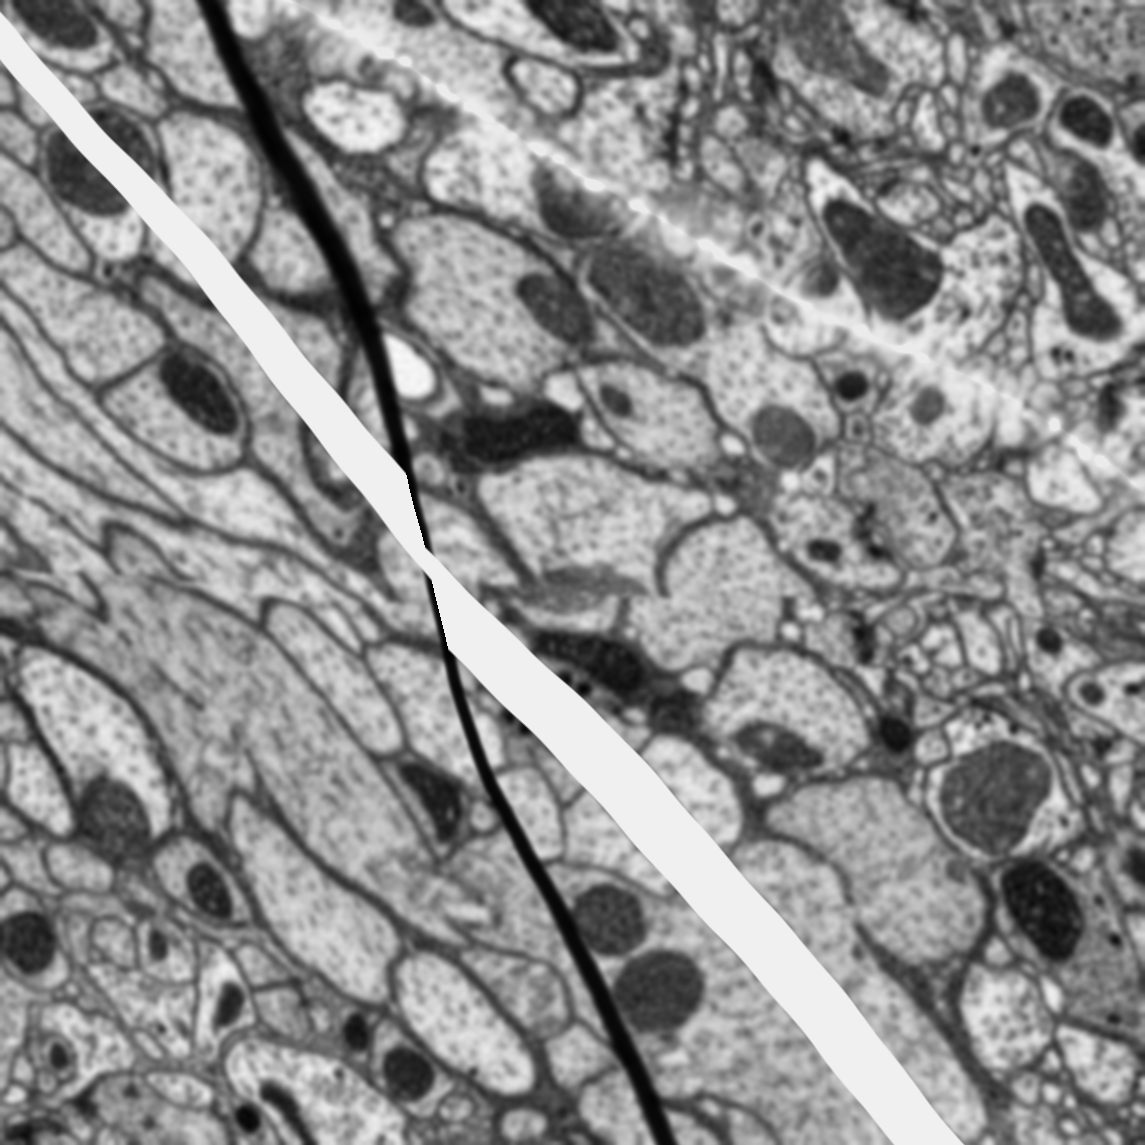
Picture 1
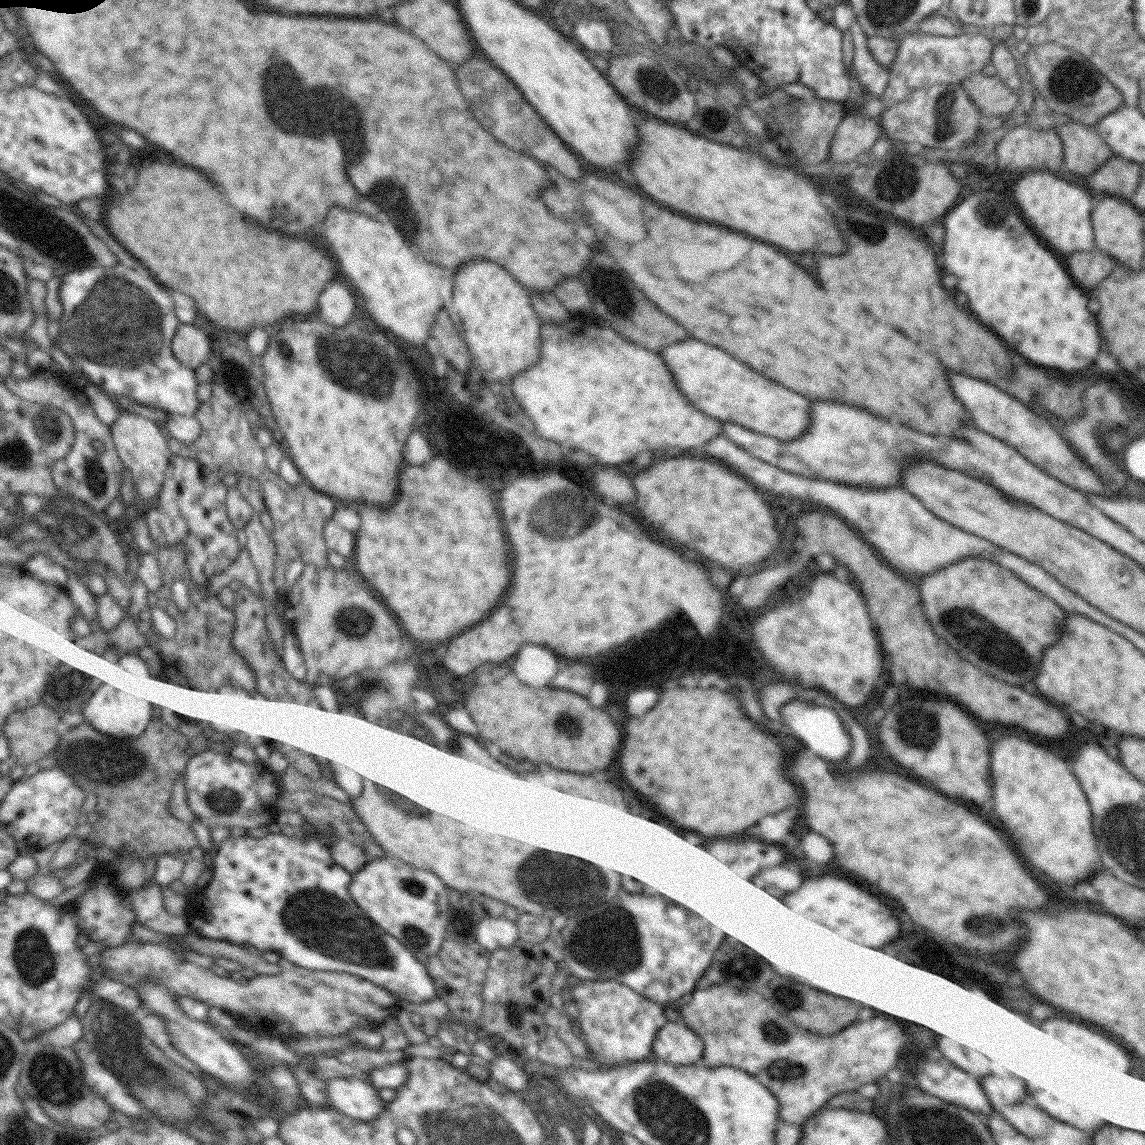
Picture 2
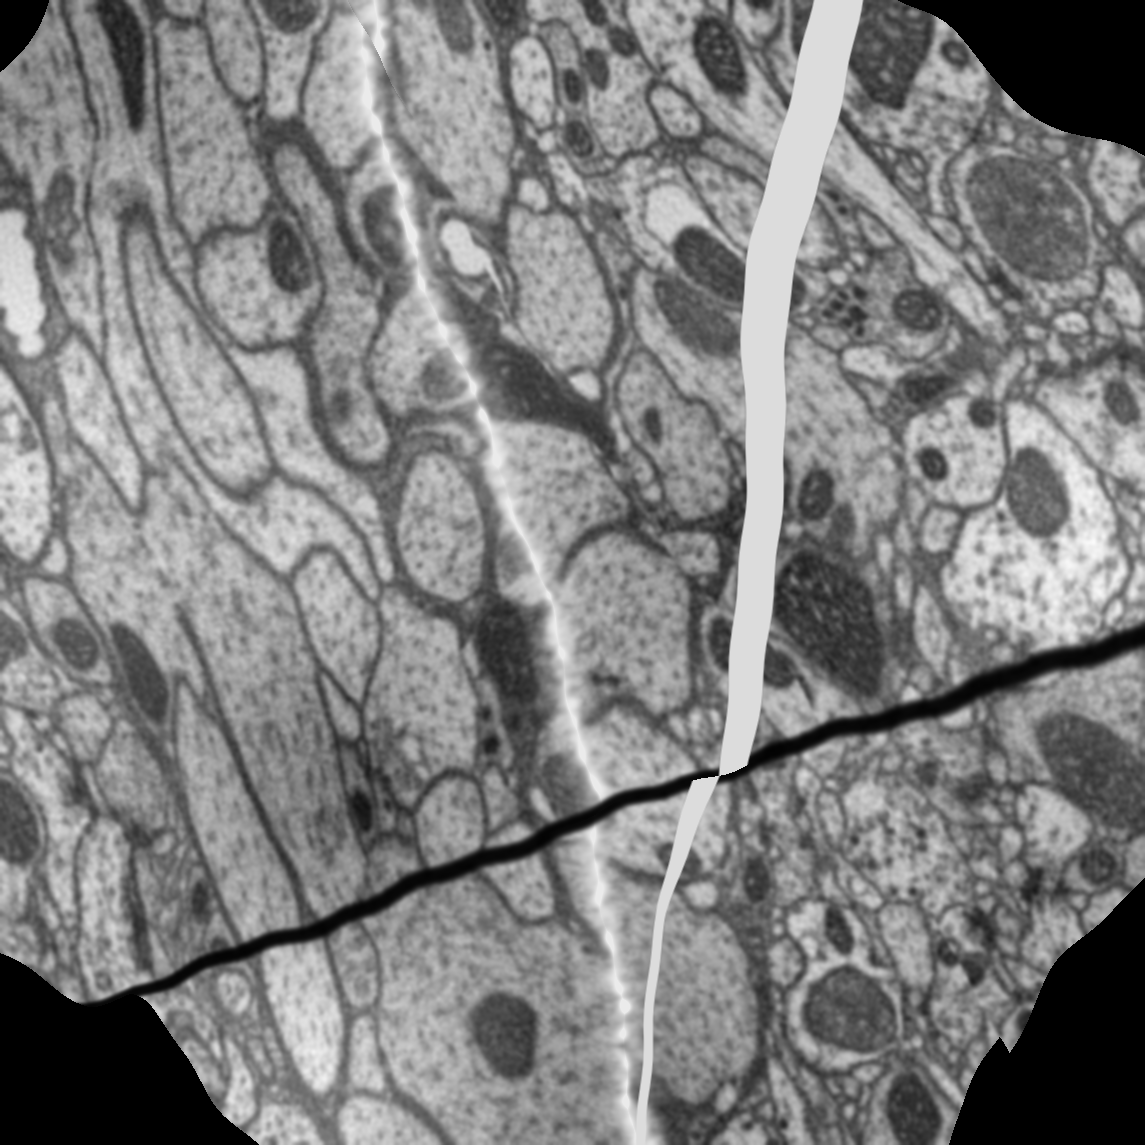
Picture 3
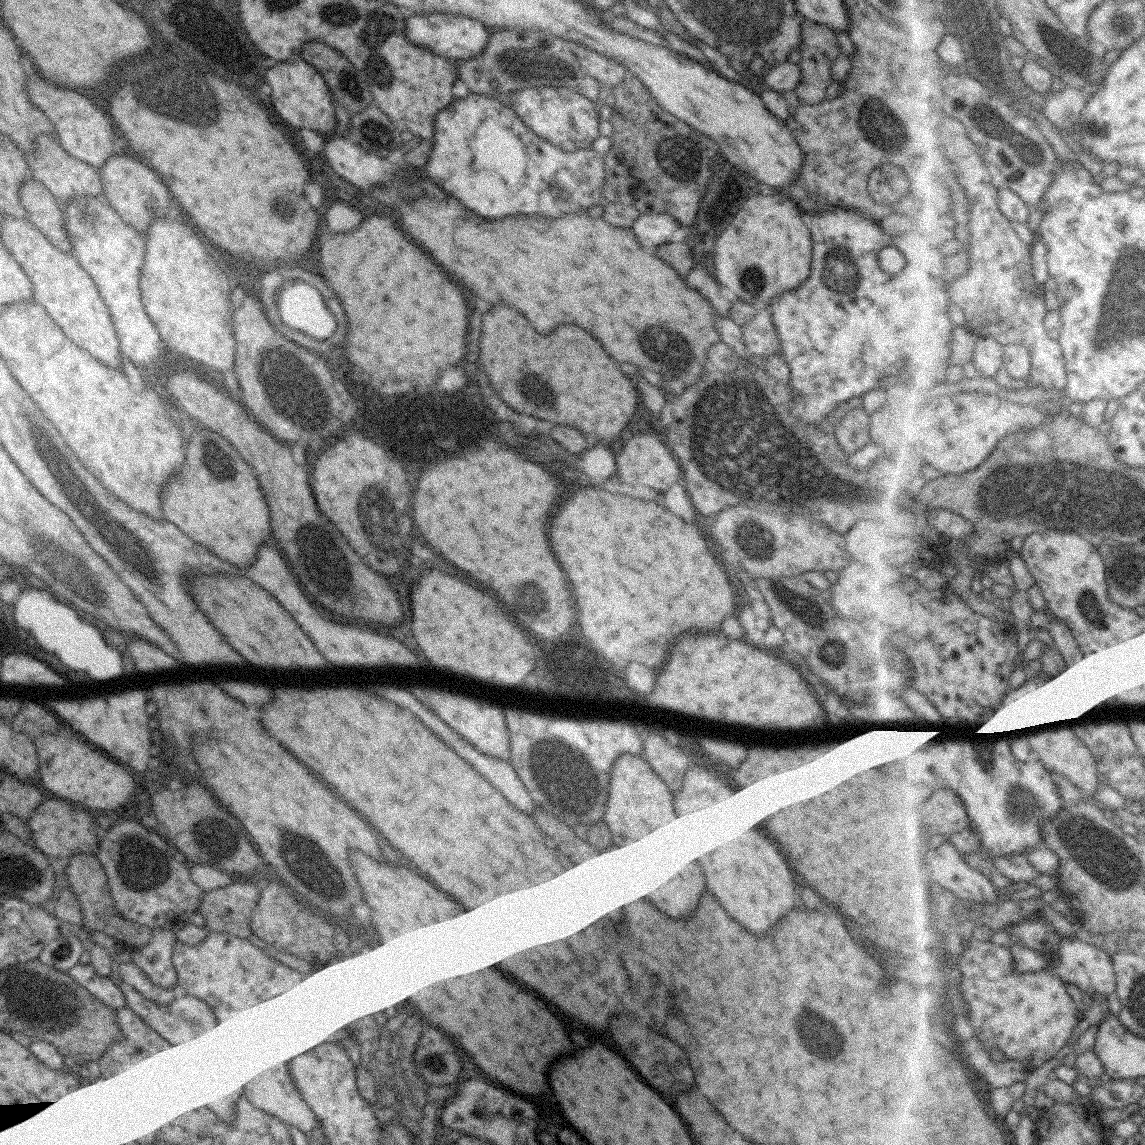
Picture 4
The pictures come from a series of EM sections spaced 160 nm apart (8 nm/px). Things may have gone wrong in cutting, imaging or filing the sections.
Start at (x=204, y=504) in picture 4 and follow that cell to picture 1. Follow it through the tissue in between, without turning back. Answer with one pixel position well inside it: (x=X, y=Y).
(x=179, y=404)

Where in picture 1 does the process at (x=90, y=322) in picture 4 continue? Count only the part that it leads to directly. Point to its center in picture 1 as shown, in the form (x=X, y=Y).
(x=16, y=187)

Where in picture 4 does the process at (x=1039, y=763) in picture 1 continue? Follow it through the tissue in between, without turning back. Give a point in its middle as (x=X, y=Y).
(x=1005, y=802)

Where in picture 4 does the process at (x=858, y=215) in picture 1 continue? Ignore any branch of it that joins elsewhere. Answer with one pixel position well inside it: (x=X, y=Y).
(x=849, y=327)

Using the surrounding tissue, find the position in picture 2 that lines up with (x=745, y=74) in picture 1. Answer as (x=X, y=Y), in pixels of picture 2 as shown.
(x=536, y=1103)

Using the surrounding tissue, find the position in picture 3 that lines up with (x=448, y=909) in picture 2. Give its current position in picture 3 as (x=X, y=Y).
(x=919, y=421)

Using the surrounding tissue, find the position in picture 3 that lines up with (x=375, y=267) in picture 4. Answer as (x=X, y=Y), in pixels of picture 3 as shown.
(x=534, y=243)

